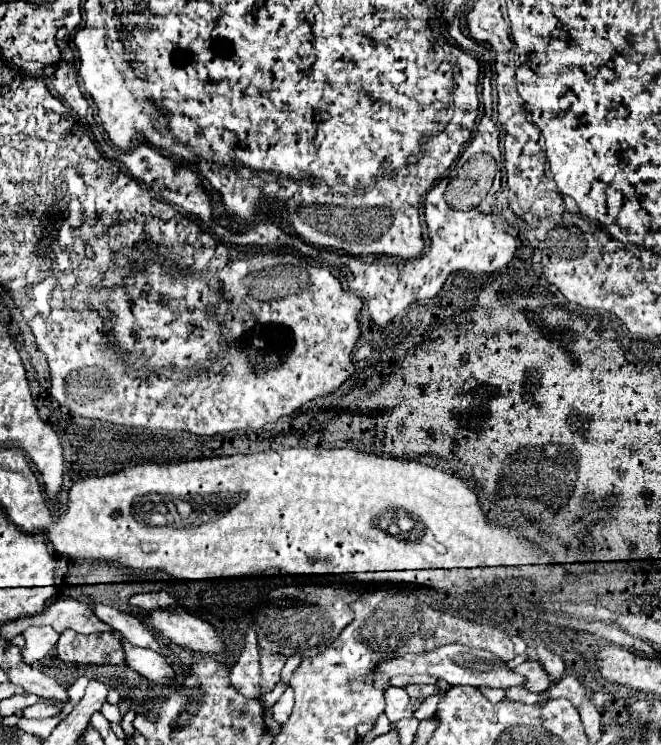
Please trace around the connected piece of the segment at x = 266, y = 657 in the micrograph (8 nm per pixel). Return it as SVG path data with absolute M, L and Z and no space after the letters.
M264 653L260 657L260 665L262 665L262 681L260 681L260 687L262 687L262 693L274 689L276 681L280 679L280 671L282 671L284 663L286 663L286 657L284 655Z

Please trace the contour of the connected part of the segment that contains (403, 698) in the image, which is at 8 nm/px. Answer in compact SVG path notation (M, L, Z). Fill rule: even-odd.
M388 687L384 691L384 699L386 699L384 713L388 715L388 719L392 723L414 715L414 709L412 709L412 703L410 703L410 697L408 697L406 689L402 689L402 687Z

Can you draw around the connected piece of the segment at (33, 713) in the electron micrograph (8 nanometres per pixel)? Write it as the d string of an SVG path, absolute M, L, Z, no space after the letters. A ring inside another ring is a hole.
M38 701L32 707L22 709L22 715L26 719L48 719L48 717L56 717L60 713L60 707L56 703L46 703L46 701Z

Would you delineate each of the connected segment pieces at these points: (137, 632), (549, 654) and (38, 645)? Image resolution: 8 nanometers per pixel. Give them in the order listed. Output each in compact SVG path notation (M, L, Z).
M94 601L92 603L92 611L98 615L98 619L102 619L104 623L108 623L112 629L120 631L132 645L138 645L138 647L150 647L158 653L162 653L154 633L134 615L130 613L124 613L112 605L106 605L106 603L100 603L100 601Z
M538 645L536 647L536 655L538 655L538 661L544 665L544 669L548 671L552 683L556 683L564 675L564 661L562 661L562 657L558 657L546 645Z
M28 627L24 631L26 645L22 649L24 661L30 665L34 661L40 661L58 641L58 633L52 627Z

